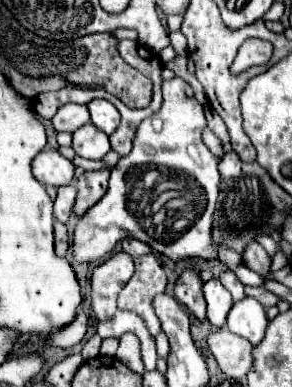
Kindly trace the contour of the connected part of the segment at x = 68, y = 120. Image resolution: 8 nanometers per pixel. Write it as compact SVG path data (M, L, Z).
M63 105L55 117L51 119L53 121L53 127L55 131L67 131L67 133L73 133L77 131L79 127L83 127L85 123L89 123L89 111L85 105Z

